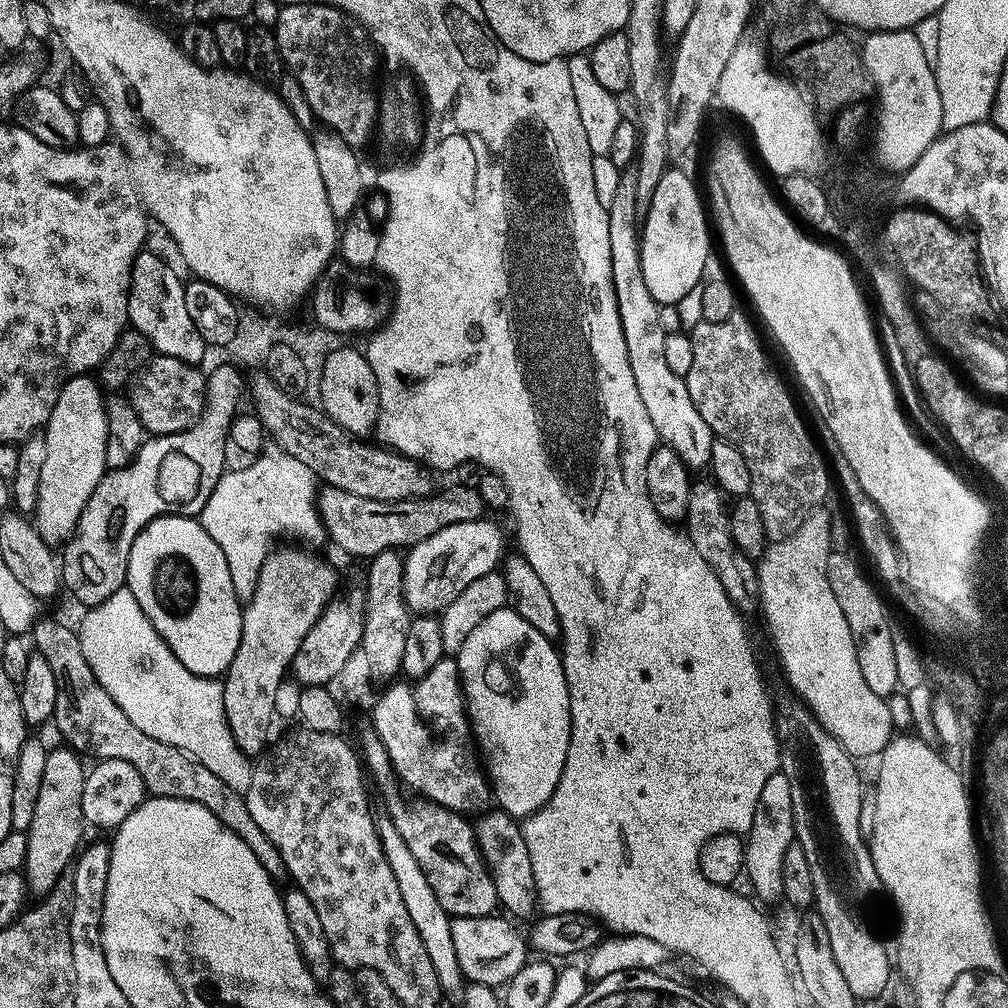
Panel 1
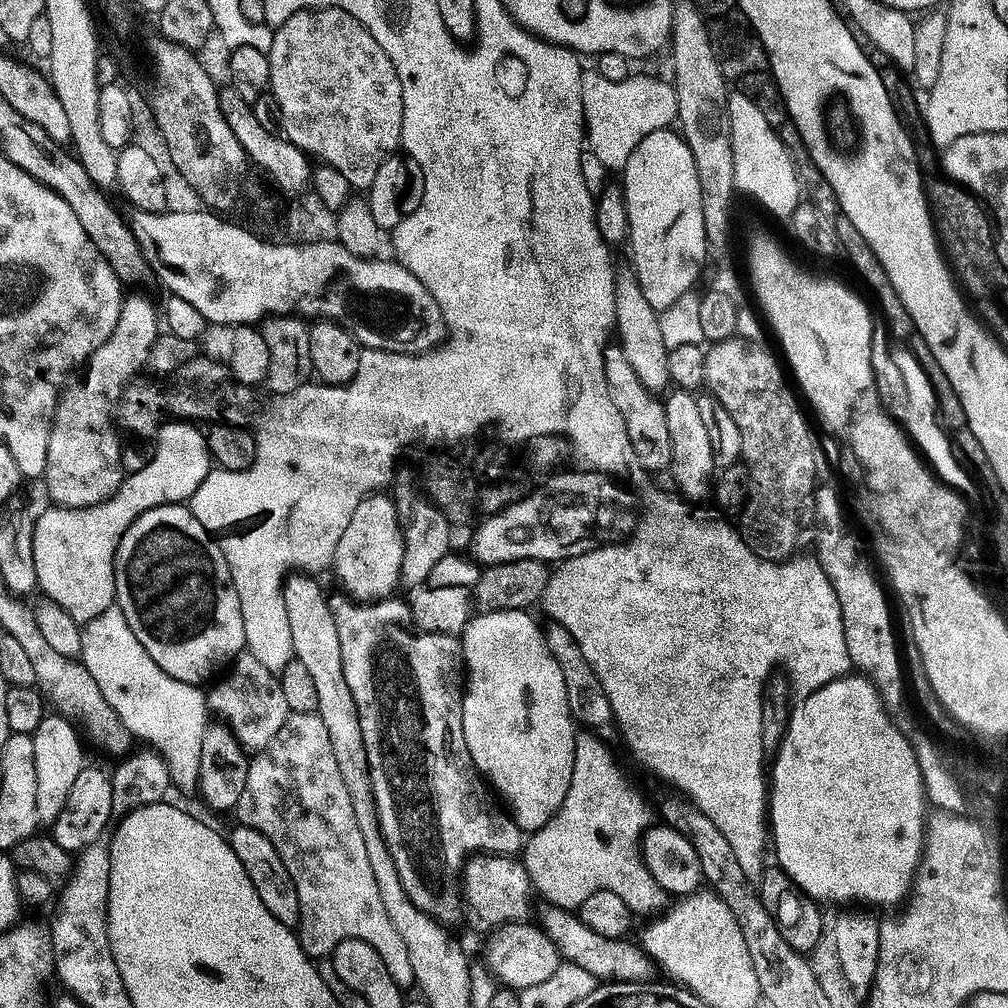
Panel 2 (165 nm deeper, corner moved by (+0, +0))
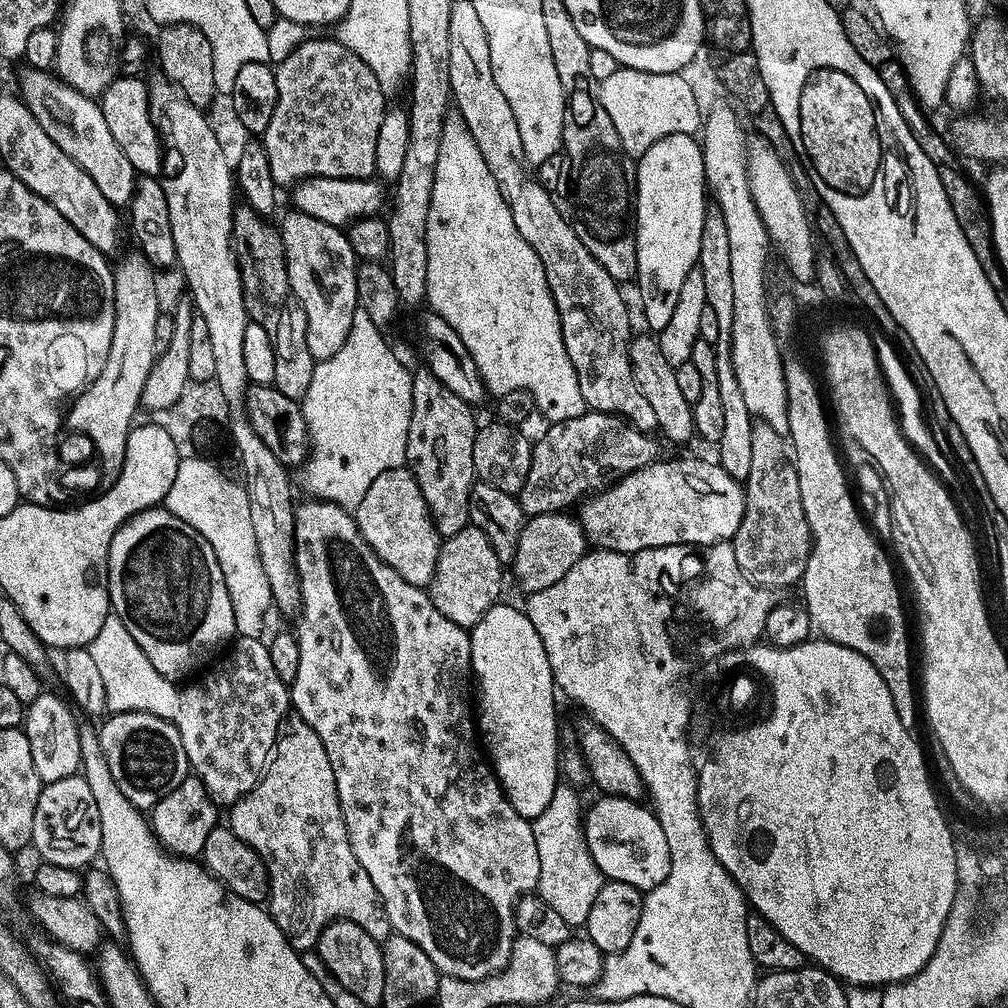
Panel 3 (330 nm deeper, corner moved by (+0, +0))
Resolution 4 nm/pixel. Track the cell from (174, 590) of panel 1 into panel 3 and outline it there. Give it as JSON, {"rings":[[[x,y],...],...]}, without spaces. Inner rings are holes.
{"rings":[[[143,512],[125,524],[110,546],[108,589],[112,612],[130,630],[130,638],[150,658],[154,670],[167,680],[176,682],[179,676],[190,675],[211,652],[218,651],[237,635],[234,602],[230,602],[230,590],[226,590],[226,578],[222,578],[214,546],[173,512]]]}

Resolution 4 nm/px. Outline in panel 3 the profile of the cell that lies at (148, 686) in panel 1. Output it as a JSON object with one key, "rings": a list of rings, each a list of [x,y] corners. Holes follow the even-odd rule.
{"rings":[[[109,615],[106,626],[102,626],[102,634],[98,634],[98,638],[94,638],[90,645],[90,651],[102,674],[102,681],[105,682],[108,707],[113,713],[145,712],[171,721],[178,714],[180,688],[158,674],[158,670],[154,670],[150,658],[146,658],[138,642],[130,638],[130,630],[126,630],[126,626],[116,615]]]}

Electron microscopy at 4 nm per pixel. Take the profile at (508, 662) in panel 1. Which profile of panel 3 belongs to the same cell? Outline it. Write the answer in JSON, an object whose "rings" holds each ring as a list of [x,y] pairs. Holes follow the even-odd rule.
{"rings":[[[495,606],[490,609],[488,613],[482,618],[479,625],[476,628],[471,629],[470,635],[472,637],[472,671],[474,673],[474,680],[480,683],[480,700],[478,696],[478,728],[482,733],[483,739],[486,741],[488,739],[488,744],[490,747],[496,751],[496,764],[495,767],[498,769],[498,779],[500,781],[500,786],[504,790],[505,796],[508,797],[508,800],[514,806],[514,810],[518,810],[518,814],[522,818],[526,818],[527,820],[535,821],[542,814],[546,814],[546,810],[550,806],[550,802],[554,802],[554,798],[556,797],[556,793],[558,789],[561,787],[562,781],[560,781],[560,720],[556,717],[556,696],[558,697],[558,689],[556,686],[556,679],[554,678],[554,674],[552,673],[552,667],[550,666],[550,658],[546,654],[546,646],[542,646],[542,638],[538,638],[538,630],[536,629],[536,624],[534,622],[530,622],[530,618],[528,617],[527,611],[521,610],[520,612],[516,608],[502,608],[503,606]]]}

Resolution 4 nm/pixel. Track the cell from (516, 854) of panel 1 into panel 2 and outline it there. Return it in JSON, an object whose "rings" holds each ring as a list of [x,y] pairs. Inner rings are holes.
{"rings":[[[545,905],[544,910],[539,911],[538,922],[543,928],[547,937],[559,948],[560,956],[563,961],[568,961],[579,968],[581,973],[587,976],[594,977],[598,982],[611,982],[611,983],[645,983],[649,981],[654,973],[654,965],[652,960],[639,945],[632,945],[628,940],[612,940],[602,938],[600,934],[596,934],[594,930],[590,930],[573,911],[565,908],[557,908],[555,905]]]}

